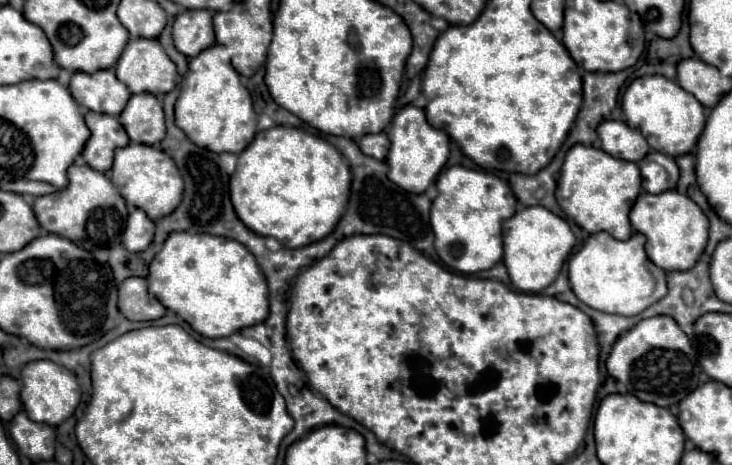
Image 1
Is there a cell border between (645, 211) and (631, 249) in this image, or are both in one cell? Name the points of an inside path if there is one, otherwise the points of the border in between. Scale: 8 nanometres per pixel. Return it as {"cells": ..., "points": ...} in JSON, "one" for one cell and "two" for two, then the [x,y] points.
{"cells":"two","points":[[634,232],[645,235],[647,238],[645,249],[649,259],[667,273]]}

